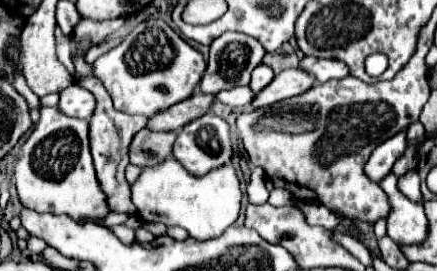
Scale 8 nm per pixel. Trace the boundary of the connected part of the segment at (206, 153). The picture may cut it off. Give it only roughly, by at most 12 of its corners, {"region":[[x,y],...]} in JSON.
{"region":[[209,113],[177,133],[173,157],[191,173],[231,161],[229,125]]}

